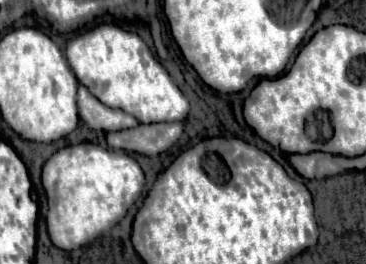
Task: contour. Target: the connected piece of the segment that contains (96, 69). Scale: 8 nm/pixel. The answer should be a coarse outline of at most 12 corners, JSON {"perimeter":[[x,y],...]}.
{"perimeter":[[101,23],[69,39],[79,83],[139,123],[189,101],[137,33]]}

